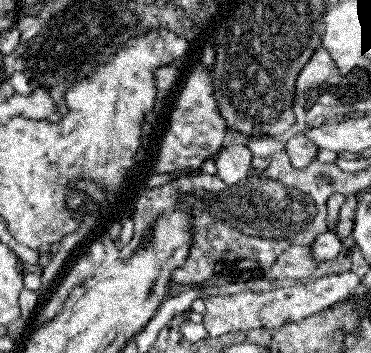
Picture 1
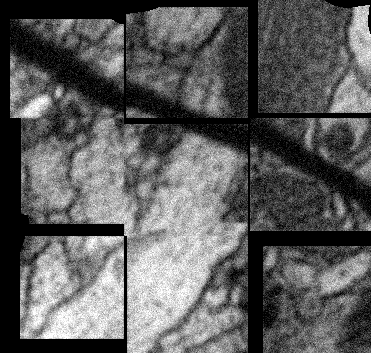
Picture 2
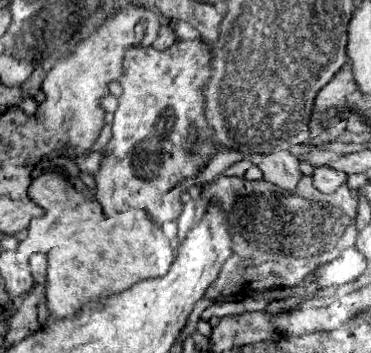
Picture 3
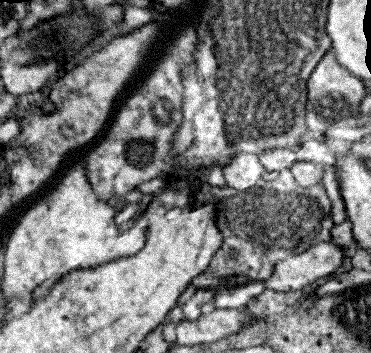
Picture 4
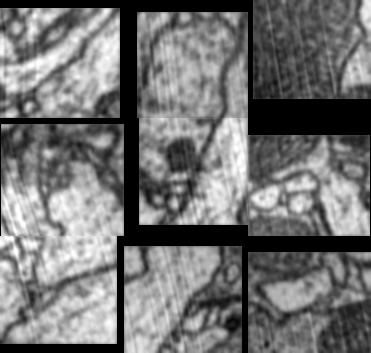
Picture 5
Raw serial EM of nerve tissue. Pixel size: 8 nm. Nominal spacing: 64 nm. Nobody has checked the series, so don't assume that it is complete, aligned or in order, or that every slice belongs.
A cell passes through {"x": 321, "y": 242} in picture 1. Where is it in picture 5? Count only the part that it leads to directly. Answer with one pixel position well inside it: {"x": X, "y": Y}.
{"x": 291, "y": 297}

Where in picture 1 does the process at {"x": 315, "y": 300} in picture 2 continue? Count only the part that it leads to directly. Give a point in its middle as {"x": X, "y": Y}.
{"x": 243, "y": 214}

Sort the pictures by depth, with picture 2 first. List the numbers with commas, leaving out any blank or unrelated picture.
2, 5, 4, 3, 1

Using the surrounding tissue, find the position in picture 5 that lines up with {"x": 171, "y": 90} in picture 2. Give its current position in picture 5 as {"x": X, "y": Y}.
{"x": 215, "y": 56}

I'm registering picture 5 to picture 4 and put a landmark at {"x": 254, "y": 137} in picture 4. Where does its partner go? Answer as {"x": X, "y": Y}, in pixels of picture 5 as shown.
{"x": 277, "y": 158}

